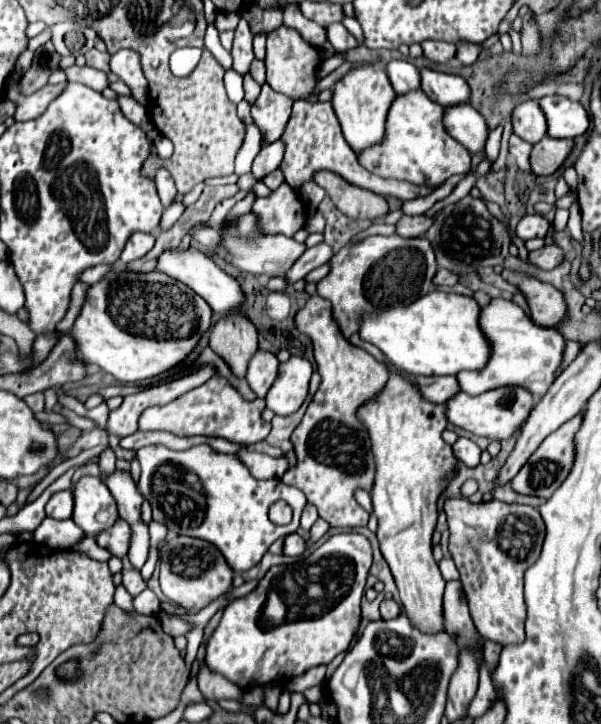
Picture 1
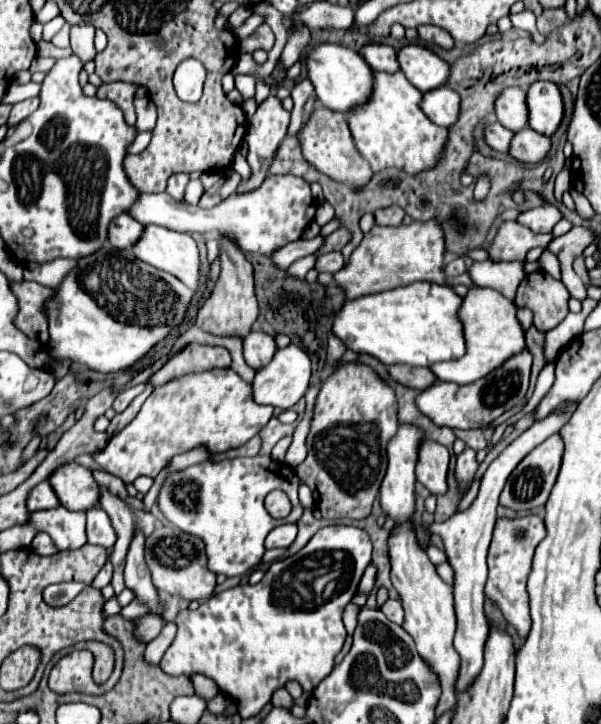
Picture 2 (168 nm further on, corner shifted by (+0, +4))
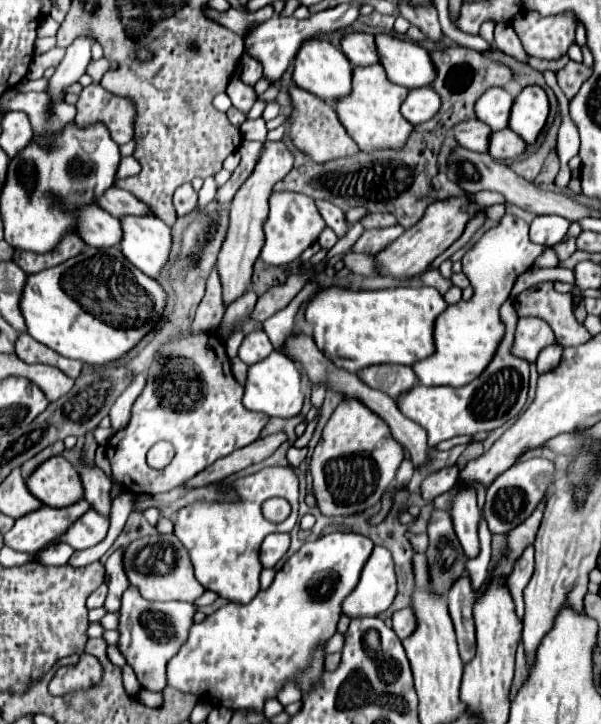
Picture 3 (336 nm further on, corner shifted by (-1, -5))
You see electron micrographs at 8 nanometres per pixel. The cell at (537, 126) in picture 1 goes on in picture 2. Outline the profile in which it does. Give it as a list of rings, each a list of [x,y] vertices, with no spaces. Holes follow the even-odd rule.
[[[506,88],[494,100],[498,122],[508,130],[526,128],[526,92],[520,88]]]

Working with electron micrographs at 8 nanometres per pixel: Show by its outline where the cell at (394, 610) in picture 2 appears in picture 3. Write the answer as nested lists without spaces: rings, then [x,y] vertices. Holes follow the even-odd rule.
[[[399,609],[393,613],[393,631],[397,633],[399,639],[405,639],[407,635],[411,635],[415,629],[415,615],[413,609]]]

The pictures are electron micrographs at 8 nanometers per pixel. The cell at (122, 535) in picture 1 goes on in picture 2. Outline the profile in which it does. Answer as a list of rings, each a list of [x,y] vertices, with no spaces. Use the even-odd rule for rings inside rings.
[[[94,506],[86,512],[86,536],[88,536],[88,544],[98,544],[102,548],[114,546],[114,530],[110,526],[108,514]]]

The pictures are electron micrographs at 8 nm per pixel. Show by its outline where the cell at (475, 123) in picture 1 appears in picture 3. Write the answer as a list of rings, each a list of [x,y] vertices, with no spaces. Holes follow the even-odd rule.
[[[421,87],[409,91],[407,99],[401,105],[401,113],[409,123],[419,125],[427,123],[427,119],[433,119],[439,113],[439,107],[441,107],[439,93],[433,91],[431,87]]]

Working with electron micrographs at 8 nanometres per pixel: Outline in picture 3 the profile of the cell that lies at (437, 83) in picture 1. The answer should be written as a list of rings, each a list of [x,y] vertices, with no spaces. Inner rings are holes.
[[[377,35],[375,43],[381,65],[393,83],[407,89],[417,89],[435,81],[435,65],[431,63],[429,51],[421,45],[393,35]]]

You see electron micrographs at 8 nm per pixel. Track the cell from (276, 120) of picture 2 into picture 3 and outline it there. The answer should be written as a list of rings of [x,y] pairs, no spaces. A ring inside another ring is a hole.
[[[265,141],[263,151],[259,155],[259,161],[255,165],[255,171],[247,177],[247,181],[239,187],[231,201],[231,213],[229,213],[229,227],[225,241],[219,251],[217,269],[223,285],[223,305],[229,307],[235,299],[245,295],[251,285],[253,277],[253,263],[259,257],[259,251],[263,247],[263,221],[267,219],[269,211],[269,195],[273,191],[273,185],[281,181],[293,167],[293,155],[287,151],[283,141]]]

